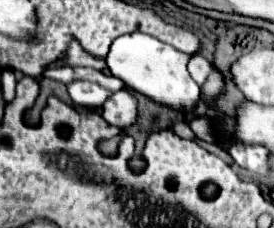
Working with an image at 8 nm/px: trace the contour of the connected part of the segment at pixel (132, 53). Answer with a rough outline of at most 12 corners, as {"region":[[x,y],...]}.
{"region":[[144,32],[122,34],[106,64],[124,84],[192,112],[190,56]]}

